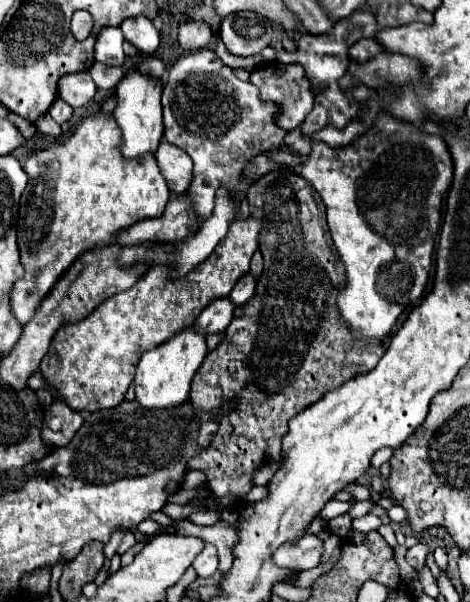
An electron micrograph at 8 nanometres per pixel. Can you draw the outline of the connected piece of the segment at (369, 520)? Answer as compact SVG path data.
M371 513L352 521L352 531L360 531L360 533L372 531L372 529L378 529L378 527L380 527L380 519L378 519L378 516Z

